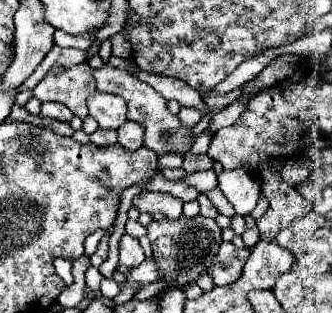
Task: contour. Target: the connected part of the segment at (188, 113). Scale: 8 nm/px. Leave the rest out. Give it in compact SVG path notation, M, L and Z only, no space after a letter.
M182 107L180 109L180 113L178 113L178 117L180 117L180 123L184 125L184 127L194 127L200 119L202 119L202 111L200 109L196 109L196 107Z

